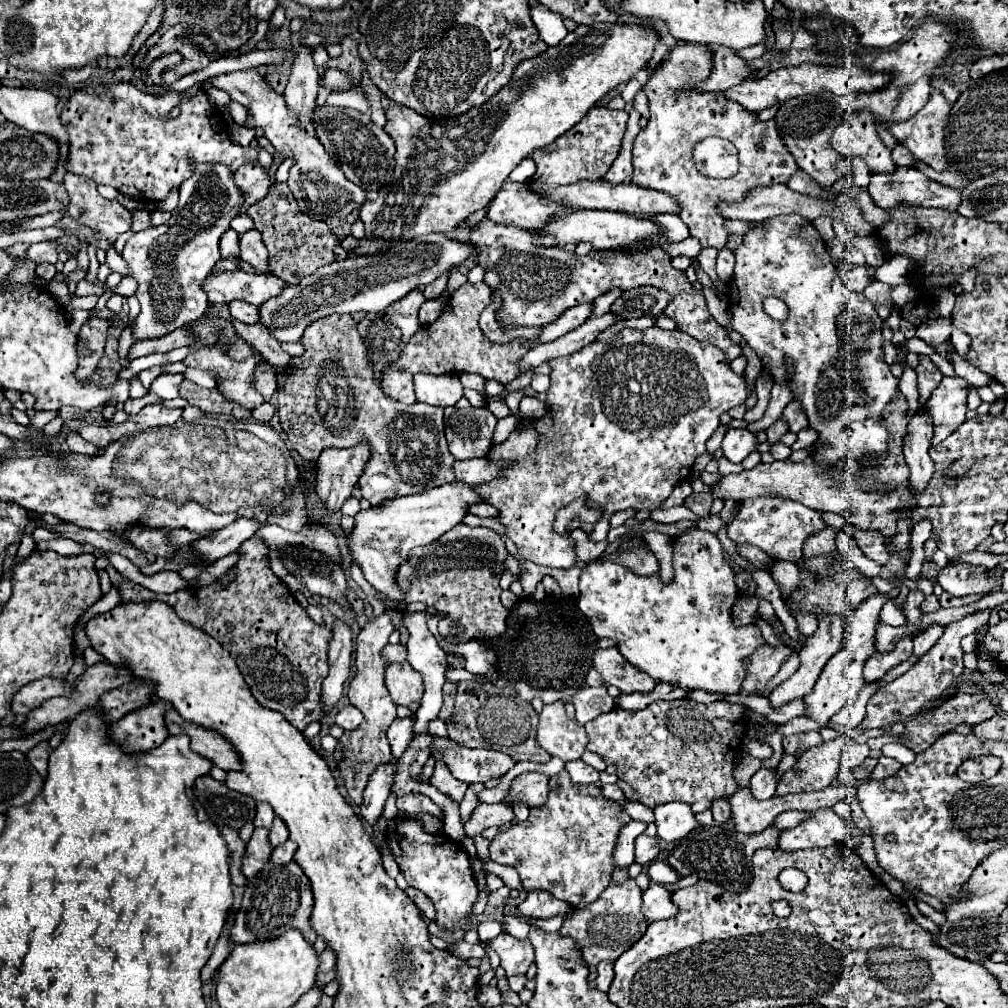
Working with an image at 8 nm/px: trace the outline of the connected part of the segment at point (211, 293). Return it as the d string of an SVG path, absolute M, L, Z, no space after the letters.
M223 271L209 275L203 285L209 303L231 303L235 299L247 301L251 305L263 305L269 297L275 297L285 287L275 275L263 273L243 273L243 271Z

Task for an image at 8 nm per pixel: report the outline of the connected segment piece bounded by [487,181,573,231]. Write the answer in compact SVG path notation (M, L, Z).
M505 181L495 199L489 203L487 219L501 225L513 225L519 229L537 231L547 223L549 217L561 211L573 211L573 209L555 205L545 197L529 193L529 189L525 189L523 183Z

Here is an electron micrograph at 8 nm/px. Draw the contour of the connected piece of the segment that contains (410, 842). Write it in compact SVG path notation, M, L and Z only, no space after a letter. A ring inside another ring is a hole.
M393 817L387 823L387 845L407 883L425 893L437 911L437 925L443 929L467 929L467 913L477 901L477 883L471 871L471 861L461 843L455 843L447 835L433 835L423 829L419 819Z

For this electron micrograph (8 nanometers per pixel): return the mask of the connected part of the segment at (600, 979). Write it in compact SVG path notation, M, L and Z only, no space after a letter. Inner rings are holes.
M601 961L597 965L597 989L599 991L607 991L609 985L613 981L613 963L611 961Z

